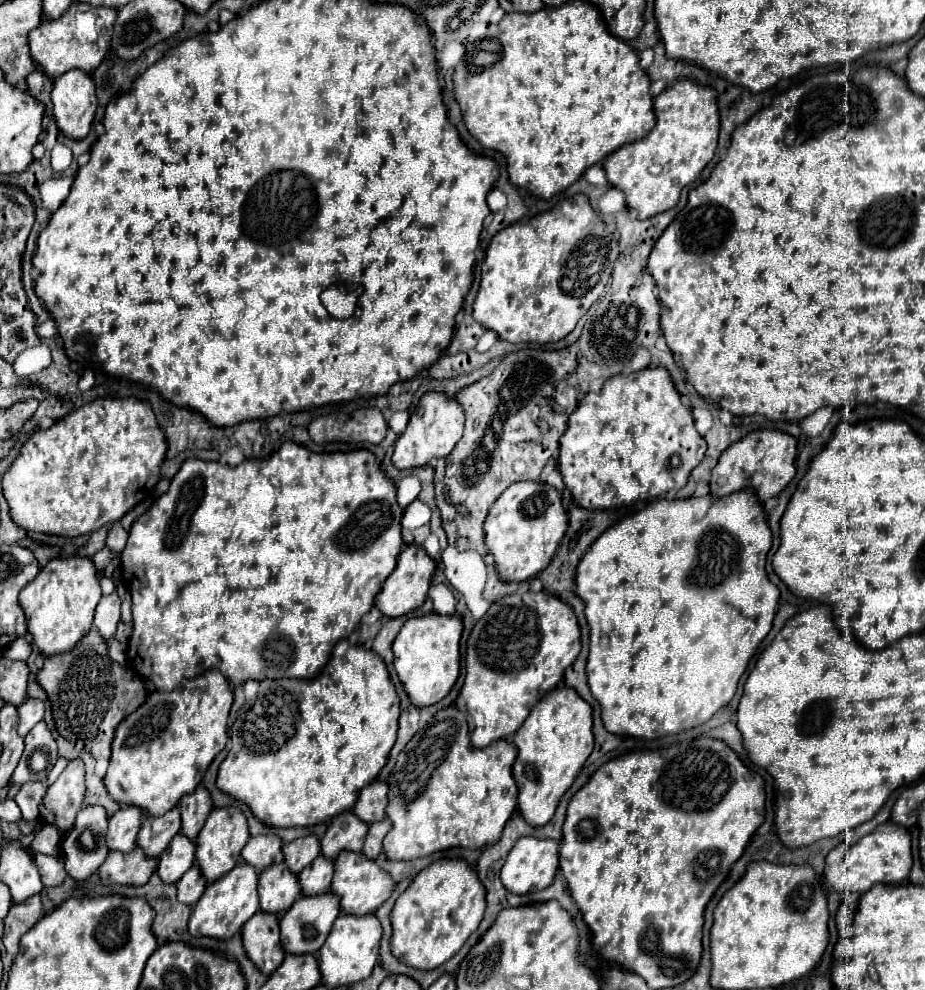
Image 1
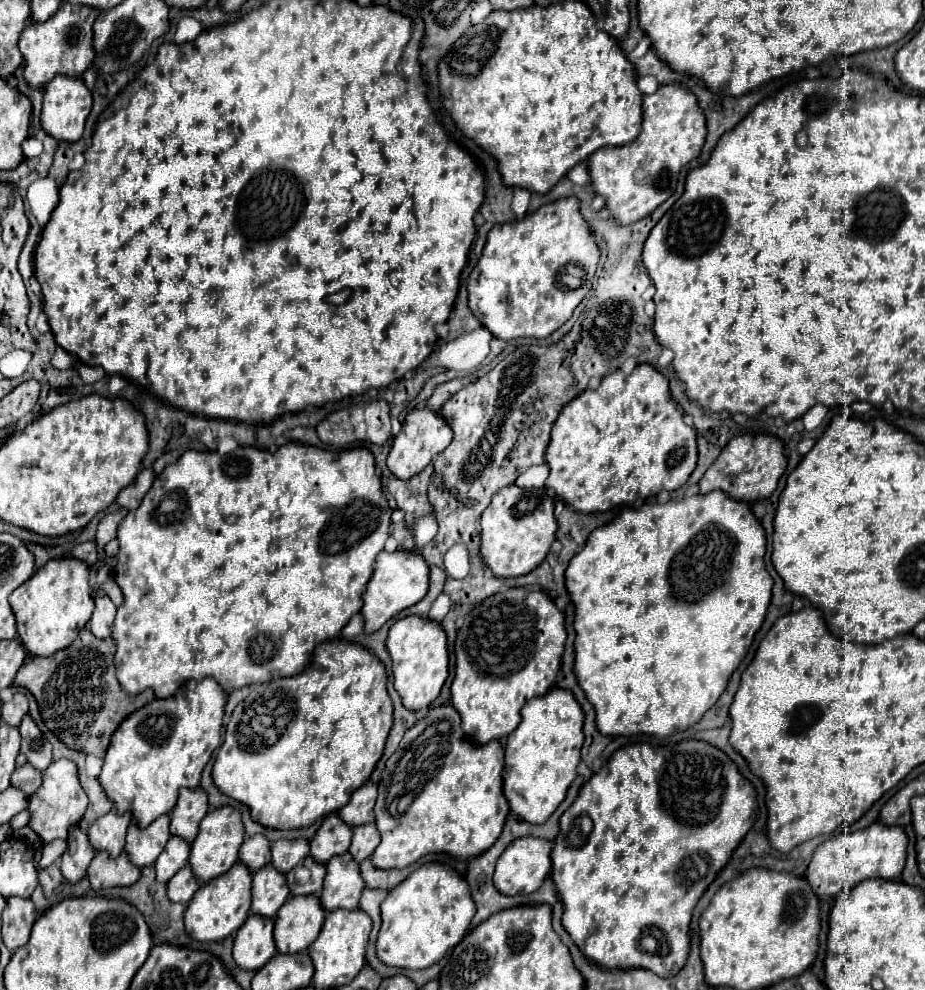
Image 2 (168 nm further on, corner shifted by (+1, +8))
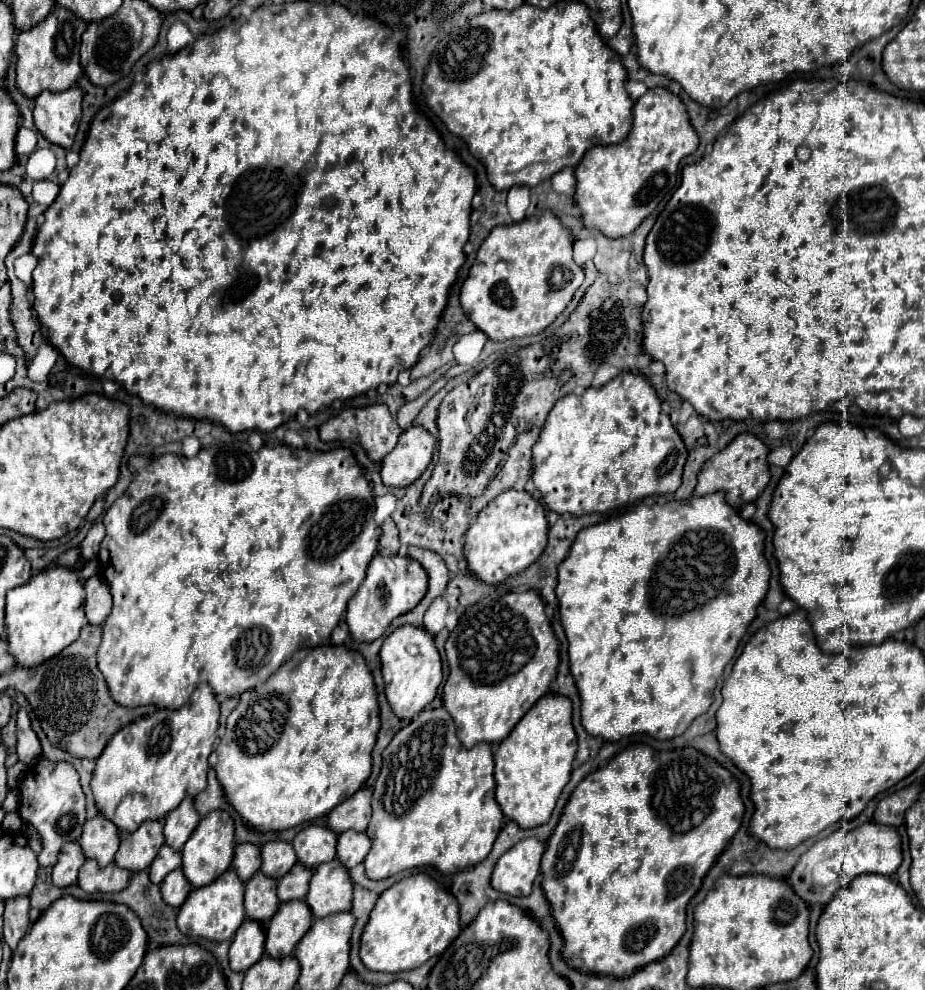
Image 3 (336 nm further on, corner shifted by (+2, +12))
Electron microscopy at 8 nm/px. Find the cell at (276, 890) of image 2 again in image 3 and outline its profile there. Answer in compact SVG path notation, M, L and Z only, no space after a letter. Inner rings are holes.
M255 873L245 883L245 915L247 919L267 923L273 913L277 913L277 881L265 877L263 873Z

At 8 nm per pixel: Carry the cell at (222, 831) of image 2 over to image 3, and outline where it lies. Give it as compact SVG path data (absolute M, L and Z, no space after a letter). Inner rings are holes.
M213 811L207 817L203 817L197 825L197 829L193 831L193 835L189 837L189 841L185 843L181 855L183 855L183 873L187 877L187 881L199 889L209 885L211 881L215 881L221 873L225 873L231 867L233 861L233 851L235 851L235 827L233 827L233 819L227 811Z

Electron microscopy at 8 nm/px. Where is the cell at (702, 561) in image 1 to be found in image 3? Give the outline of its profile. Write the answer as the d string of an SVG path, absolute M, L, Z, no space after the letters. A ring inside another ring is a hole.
M711 493L705 497L691 497L685 501L669 501L665 505L634 505L626 512L603 521L599 525L591 525L583 529L565 561L559 565L559 583L557 583L557 599L559 599L559 615L561 625L565 629L569 641L569 671L575 679L581 697L581 723L585 731L593 737L601 737L605 741L619 741L623 737L645 733L653 739L665 741L679 737L691 725L691 721L703 715L713 703L713 691L717 679L723 675L725 665L733 659L741 637L745 635L749 623L753 621L759 603L765 599L769 589L769 565L763 557L763 531L739 517L739 513L727 505L723 493Z

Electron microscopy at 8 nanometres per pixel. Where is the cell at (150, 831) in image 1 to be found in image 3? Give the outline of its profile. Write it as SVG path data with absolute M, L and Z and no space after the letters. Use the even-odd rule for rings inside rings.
M145 821L135 833L123 833L115 863L133 873L145 869L155 859L163 845L163 825L159 821Z

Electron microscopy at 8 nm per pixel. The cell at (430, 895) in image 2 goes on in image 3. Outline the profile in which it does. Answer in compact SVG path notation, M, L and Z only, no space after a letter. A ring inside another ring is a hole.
M417 873L383 891L361 933L359 957L369 971L401 973L417 969L433 955L443 953L459 935L459 909L453 895L429 875Z

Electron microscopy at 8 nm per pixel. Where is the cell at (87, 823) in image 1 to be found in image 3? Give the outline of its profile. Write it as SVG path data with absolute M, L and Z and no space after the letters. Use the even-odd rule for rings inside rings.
M73 841L65 845L59 853L59 861L53 865L53 885L57 887L69 887L77 883L77 871L85 863L85 855L81 853L81 847Z

